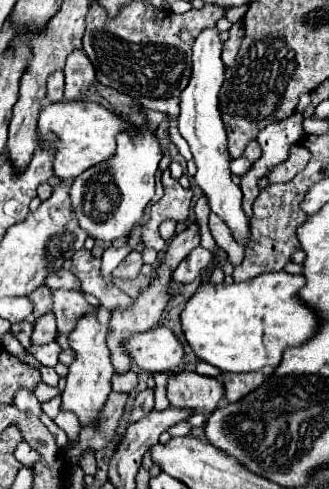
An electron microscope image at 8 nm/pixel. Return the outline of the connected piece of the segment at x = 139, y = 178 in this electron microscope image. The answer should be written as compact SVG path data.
M141 126L139 136L131 138L127 134L117 136L117 152L111 160L101 162L85 170L77 180L73 180L69 196L73 212L77 214L79 226L95 240L115 242L127 238L131 230L141 222L147 204L155 194L155 172L161 160L161 148L149 128Z

